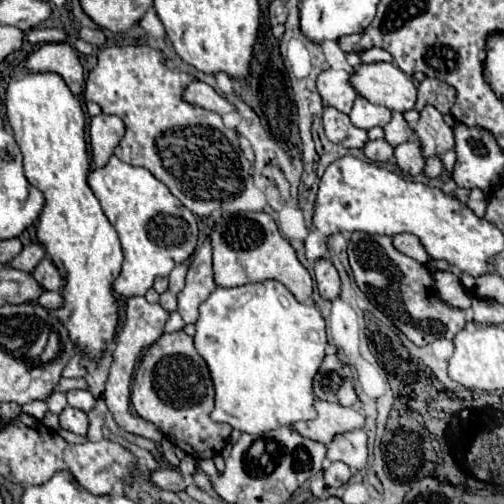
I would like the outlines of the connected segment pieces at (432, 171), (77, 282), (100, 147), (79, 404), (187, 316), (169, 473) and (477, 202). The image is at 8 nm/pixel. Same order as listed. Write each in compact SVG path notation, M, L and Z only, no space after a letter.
M433 156L433 158L429 158L429 160L427 160L425 174L427 174L429 178L437 178L437 176L441 174L441 170L443 170L443 162L441 162L441 158Z
M27 72L23 76L17 76L9 82L7 94L5 94L5 114L13 128L15 140L23 154L23 172L31 186L39 188L47 200L37 226L37 238L45 246L49 258L53 264L57 264L59 272L65 276L67 284L63 290L65 304L59 310L53 310L51 314L57 316L65 328L69 330L69 336L73 336L73 342L77 346L85 346L85 358L83 364L89 366L91 362L99 360L101 350L115 338L117 328L117 300L113 298L113 280L121 272L123 254L121 244L117 238L115 228L111 226L109 218L105 216L99 200L91 192L87 184L87 176L91 172L89 168L89 154L85 144L85 112L81 108L81 100L67 88L65 80L55 72Z
M99 114L91 118L89 136L91 136L91 152L95 166L105 166L125 134L125 124L119 116Z
M71 390L71 392L67 392L67 400L69 400L69 406L79 408L83 412L91 412L97 402L95 396L87 390Z
M205 238L193 254L185 288L177 294L177 312L187 324L197 322L199 304L209 296L209 292L215 290L211 252L211 240Z
M169 468L169 470L155 470L151 474L151 480L165 490L171 492L181 492L187 488L187 478L183 478L183 474L177 468Z
M477 188L471 192L469 196L469 208L477 214L477 216L483 216L485 214L485 204L487 204L487 196L483 192L477 192Z

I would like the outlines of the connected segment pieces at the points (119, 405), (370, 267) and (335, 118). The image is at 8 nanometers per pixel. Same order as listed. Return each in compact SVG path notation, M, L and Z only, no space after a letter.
M129 298L127 308L125 308L125 326L121 330L121 334L117 336L117 348L113 350L113 364L109 370L109 378L107 378L107 406L113 412L117 424L133 434L139 434L143 438L151 438L155 442L161 442L163 434L157 430L155 424L139 420L137 416L133 416L133 412L129 410L129 384L131 384L131 376L135 372L135 364L139 354L149 348L153 342L157 342L163 334L163 328L167 324L169 318L165 318L165 310L159 304L149 304L145 298Z
M353 232L349 238L347 254L359 290L369 298L375 308L385 312L413 344L425 346L437 338L453 340L455 334L465 328L465 310L445 304L435 290L435 280L429 270L413 258L395 250L389 236Z
M327 106L323 112L323 126L325 126L327 138L345 148L363 148L369 140L367 130L355 128L347 114L331 106Z

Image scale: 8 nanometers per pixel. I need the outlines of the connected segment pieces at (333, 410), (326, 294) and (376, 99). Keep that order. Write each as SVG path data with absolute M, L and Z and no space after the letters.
M317 400L315 408L317 408L315 420L297 422L293 426L305 438L317 440L321 444L329 444L333 440L333 436L337 436L341 432L363 428L363 424L365 424L365 414L361 410L345 408L341 404L331 404L331 402L323 402L323 400Z
M319 258L315 262L315 280L319 286L319 294L327 300L335 300L341 292L341 282L339 274L329 258Z
M361 64L353 74L353 86L369 102L393 112L413 110L417 100L415 84L395 64Z

